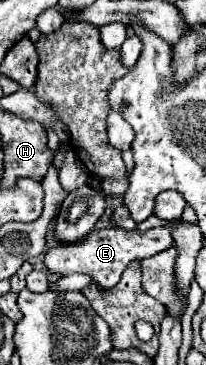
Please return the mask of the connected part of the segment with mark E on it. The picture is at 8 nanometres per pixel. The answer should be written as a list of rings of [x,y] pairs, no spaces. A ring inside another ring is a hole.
[[[110,227],[110,229],[94,229],[82,241],[76,241],[70,245],[56,245],[50,251],[46,251],[44,257],[46,257],[48,269],[52,273],[60,273],[60,275],[86,273],[100,287],[112,289],[120,281],[124,269],[130,263],[152,257],[158,251],[170,249],[172,245],[174,245],[174,237],[172,237],[170,227],[156,227],[156,229],[148,229],[148,231],[126,231],[126,229]]]

